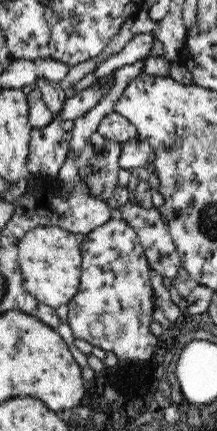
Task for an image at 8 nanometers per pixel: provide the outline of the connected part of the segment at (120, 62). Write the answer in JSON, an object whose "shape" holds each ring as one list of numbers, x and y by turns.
{"shape":[[139,33,139,35,135,35,131,41,127,42,120,53,110,56,96,67,94,72,98,78,111,74,124,65,147,58,154,45,153,36,148,33]]}

